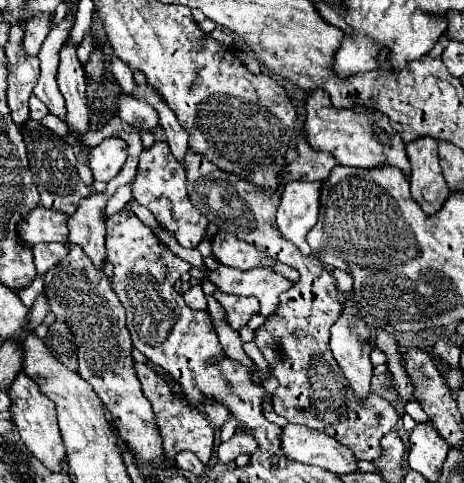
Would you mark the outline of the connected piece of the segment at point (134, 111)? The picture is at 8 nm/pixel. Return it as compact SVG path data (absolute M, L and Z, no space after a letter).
M120 95L118 97L118 117L136 127L138 131L148 131L154 133L156 129L160 129L160 117L156 113L156 109L144 101L134 99L132 95Z

